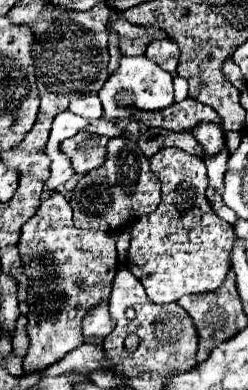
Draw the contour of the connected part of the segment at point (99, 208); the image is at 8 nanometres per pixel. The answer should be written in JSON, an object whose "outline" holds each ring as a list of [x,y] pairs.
{"outline":[[[131,137],[109,139],[103,165],[85,173],[71,191],[69,199],[73,210],[73,222],[77,228],[110,232],[116,232],[135,223],[139,215],[155,211],[159,201],[161,201],[159,177],[149,169],[147,157],[139,151],[137,141]]]}

